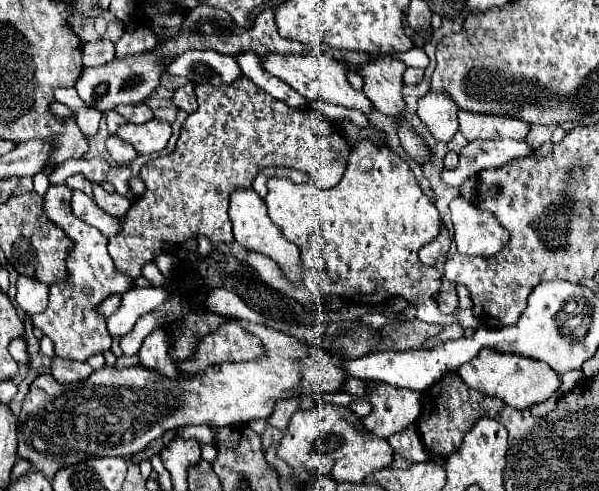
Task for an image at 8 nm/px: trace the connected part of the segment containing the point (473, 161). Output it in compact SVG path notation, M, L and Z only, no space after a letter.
M509 138L503 140L475 140L469 142L463 152L459 154L459 166L455 170L443 170L441 178L449 186L461 186L467 176L481 172L485 168L497 168L501 164L507 164L509 160L531 156L535 148L527 142L515 142Z

